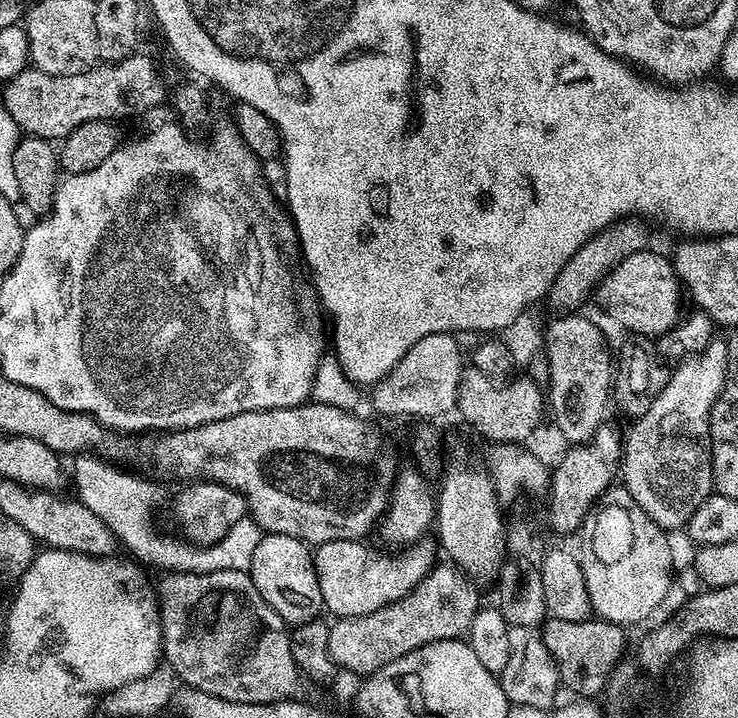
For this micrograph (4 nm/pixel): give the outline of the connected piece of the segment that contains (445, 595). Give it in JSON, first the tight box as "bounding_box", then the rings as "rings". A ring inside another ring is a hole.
{"bounding_box":[328,563,482,678],"rings":[[[437,563],[402,598],[382,606],[365,616],[345,616],[335,621],[330,628],[328,649],[337,669],[357,672],[363,678],[377,672],[382,666],[439,640],[454,640],[463,637],[471,626],[482,601],[476,593],[477,585],[469,580],[455,564]]]}

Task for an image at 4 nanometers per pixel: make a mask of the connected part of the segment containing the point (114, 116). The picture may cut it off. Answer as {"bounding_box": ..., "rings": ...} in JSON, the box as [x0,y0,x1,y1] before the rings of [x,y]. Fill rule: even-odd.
{"bounding_box":[2,54,165,142],"rings":[[[133,54],[124,60],[97,63],[97,68],[85,67],[63,76],[46,74],[35,66],[22,69],[4,85],[2,103],[14,118],[17,129],[43,140],[59,142],[82,122],[91,120],[119,121],[119,116],[144,112],[165,103],[164,80],[156,64],[148,56]]]}

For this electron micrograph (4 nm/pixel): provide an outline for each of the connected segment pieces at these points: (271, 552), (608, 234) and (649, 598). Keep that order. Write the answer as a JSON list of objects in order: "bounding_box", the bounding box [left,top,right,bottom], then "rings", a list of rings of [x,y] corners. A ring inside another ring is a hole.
[{"bounding_box":[248,533,323,628],"rings":[[[265,533],[254,551],[248,569],[256,593],[275,610],[287,627],[293,628],[317,619],[323,609],[315,561],[303,541],[289,535]],[[282,556],[297,556],[290,560]]]},{"bounding_box":[550,218,648,314],"rings":[[[617,218],[617,220],[595,232],[581,248],[579,248],[569,260],[564,263],[562,270],[556,275],[556,281],[552,284],[550,301],[561,313],[568,314],[573,310],[580,310],[587,300],[595,293],[605,274],[614,270],[622,258],[630,258],[630,254],[645,251],[648,240],[648,232],[644,229],[645,221],[640,218]]]},{"bounding_box":[578,486,672,626],"rings":[[[612,486],[578,531],[578,557],[592,611],[601,620],[629,626],[644,620],[668,596],[672,584],[669,533],[657,526],[623,486]]]}]

